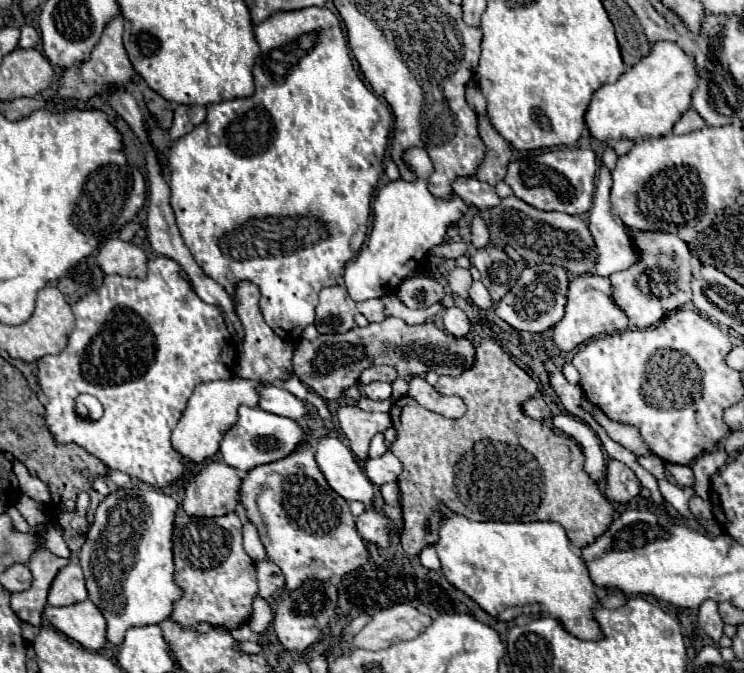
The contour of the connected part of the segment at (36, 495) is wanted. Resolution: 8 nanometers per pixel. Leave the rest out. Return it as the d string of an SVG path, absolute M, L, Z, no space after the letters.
M13 461L13 471L17 475L17 481L19 481L19 487L25 495L29 495L31 499L39 501L39 503L47 503L49 501L49 489L47 485L37 479L37 477L31 477L27 467L21 463L21 461Z

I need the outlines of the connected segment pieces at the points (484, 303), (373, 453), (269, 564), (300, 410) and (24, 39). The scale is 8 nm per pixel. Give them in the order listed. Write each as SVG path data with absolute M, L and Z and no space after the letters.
M473 281L471 289L469 289L469 295L473 299L473 303L479 307L479 309L491 309L493 307L493 299L489 295L489 291L485 289L485 285L481 281Z
M377 433L373 439L371 439L371 447L369 447L369 457L381 457L383 453L387 451L385 447L385 441L383 441L383 435Z
M271 559L257 563L257 579L259 579L261 597L273 597L285 585L283 571Z
M259 385L259 407L263 411L283 415L289 419L305 419L307 409L303 401L299 401L295 395L291 395L285 387L277 385Z
M23 25L19 31L21 31L21 37L19 37L19 47L21 49L29 49L29 47L37 45L39 35L37 35L37 31L31 25Z

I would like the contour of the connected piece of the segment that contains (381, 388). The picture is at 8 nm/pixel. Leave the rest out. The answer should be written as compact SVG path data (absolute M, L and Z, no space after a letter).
M375 381L375 383L365 385L363 391L365 391L365 395L367 395L369 399L373 399L373 401L381 401L381 399L389 399L389 397L391 397L391 385L389 385L389 383L379 383L379 381Z

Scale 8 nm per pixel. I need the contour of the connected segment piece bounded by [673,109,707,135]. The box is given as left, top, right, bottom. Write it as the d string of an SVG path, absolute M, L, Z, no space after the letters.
M689 109L687 113L683 113L683 117L675 123L673 127L673 133L677 135L683 135L683 133L689 133L689 131L695 131L699 127L705 127L707 123L703 121L703 117L695 111L695 109Z

